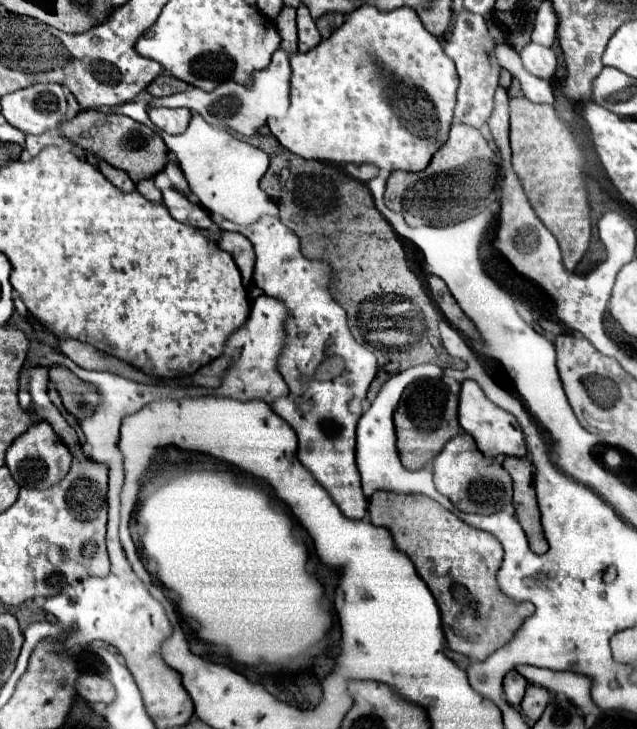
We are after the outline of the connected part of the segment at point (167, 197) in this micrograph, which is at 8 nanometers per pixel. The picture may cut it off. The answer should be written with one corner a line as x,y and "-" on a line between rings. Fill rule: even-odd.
165,189
163,203
177,221
193,225
197,229
213,229
213,221
209,217
209,213
201,205
191,203
183,193
179,193
175,189

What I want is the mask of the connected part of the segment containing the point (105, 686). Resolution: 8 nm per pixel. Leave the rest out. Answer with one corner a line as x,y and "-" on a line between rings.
79,675
75,689
81,697
85,697
91,703
111,703
115,697
115,689
111,685
111,681
107,681
101,675

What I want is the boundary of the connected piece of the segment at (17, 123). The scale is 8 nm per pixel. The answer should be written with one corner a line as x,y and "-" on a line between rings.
37,83
13,91
1,99
3,117
23,133
41,135
55,129
67,113
63,87
57,83

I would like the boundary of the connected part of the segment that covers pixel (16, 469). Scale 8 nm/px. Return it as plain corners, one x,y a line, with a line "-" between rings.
47,421
33,423
13,445
7,449
7,467
11,469
13,479
19,483
19,487
31,487
31,489
47,489
61,481
69,469
71,469
73,455
65,447
65,443
59,441
59,437
53,433
53,427

